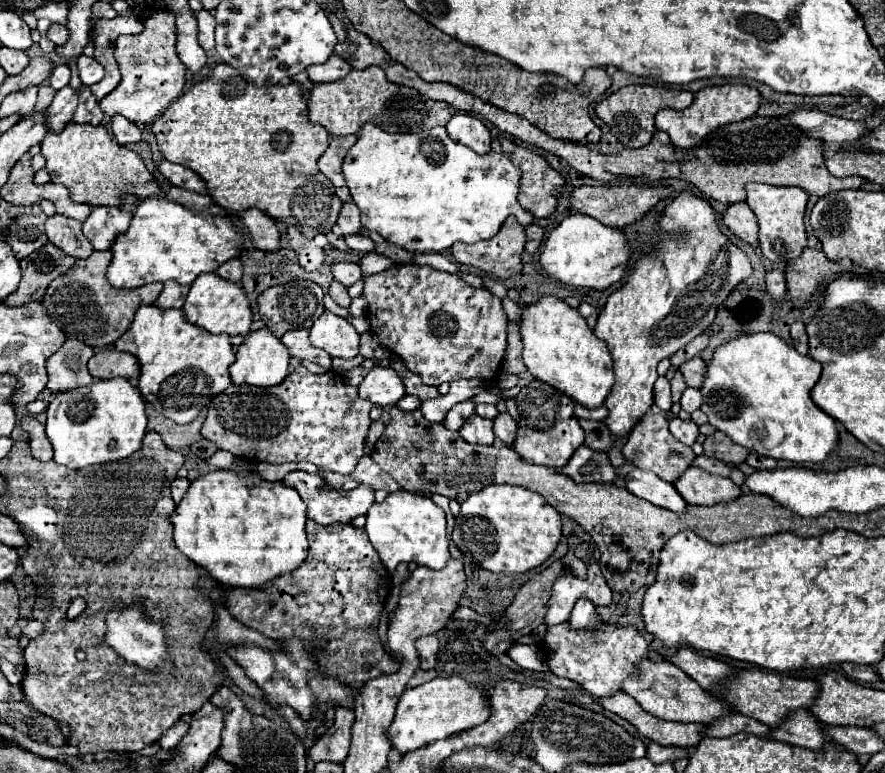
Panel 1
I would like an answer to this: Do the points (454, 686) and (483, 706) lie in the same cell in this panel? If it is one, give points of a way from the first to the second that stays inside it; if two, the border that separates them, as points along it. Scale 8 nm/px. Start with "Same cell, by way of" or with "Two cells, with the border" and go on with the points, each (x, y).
Same cell, by way of (469, 691)

